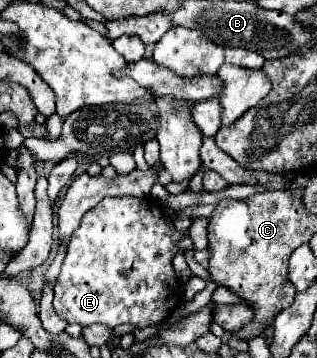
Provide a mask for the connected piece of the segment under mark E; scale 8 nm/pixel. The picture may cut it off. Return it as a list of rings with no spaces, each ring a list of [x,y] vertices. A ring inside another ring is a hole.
[[[130,195],[102,199],[94,209],[86,211],[80,227],[70,237],[68,253],[54,285],[56,313],[68,323],[80,323],[82,327],[94,323],[104,323],[108,327],[122,323],[132,323],[136,327],[156,325],[182,301],[182,298],[174,298],[174,291],[178,291],[180,285],[172,267],[174,255],[182,251],[178,247],[180,239],[184,239],[184,233],[180,233],[170,219],[168,223],[156,219],[156,207],[148,205],[144,199]]]

